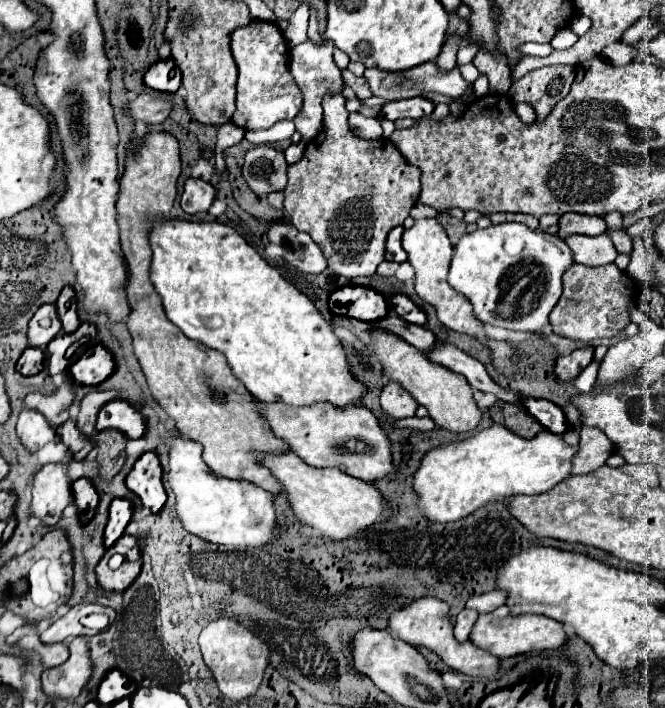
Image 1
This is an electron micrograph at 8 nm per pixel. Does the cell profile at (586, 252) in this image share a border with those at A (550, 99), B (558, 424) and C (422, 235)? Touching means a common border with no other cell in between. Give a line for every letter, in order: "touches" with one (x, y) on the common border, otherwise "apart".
A: apart
B: apart
C: apart

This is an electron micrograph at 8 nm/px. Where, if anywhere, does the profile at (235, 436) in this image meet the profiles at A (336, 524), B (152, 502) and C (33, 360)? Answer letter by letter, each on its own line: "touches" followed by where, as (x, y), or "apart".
A: touches (269, 468)
B: apart
C: apart

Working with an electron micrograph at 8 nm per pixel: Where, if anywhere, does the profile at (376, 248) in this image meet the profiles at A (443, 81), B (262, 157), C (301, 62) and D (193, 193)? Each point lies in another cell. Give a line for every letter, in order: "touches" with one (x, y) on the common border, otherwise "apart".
A: apart
B: touches (287, 177)
C: touches (322, 112)
D: apart

